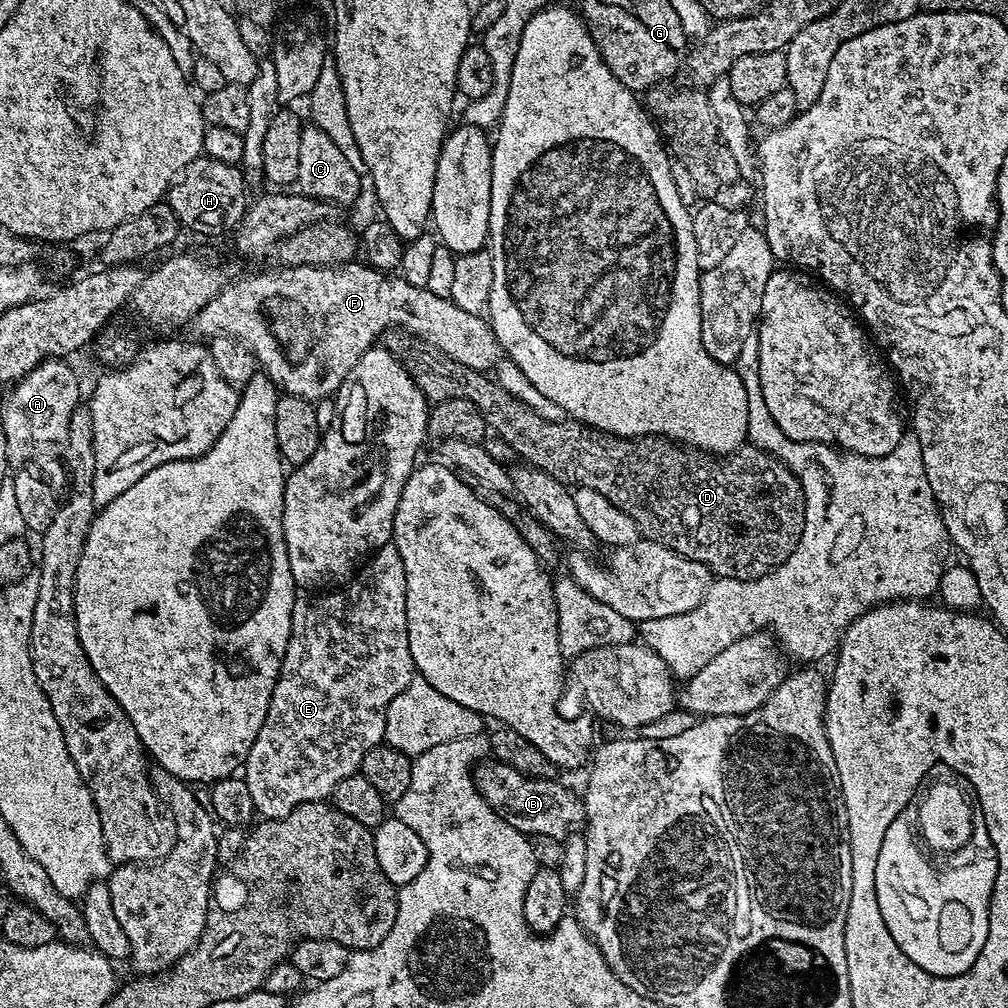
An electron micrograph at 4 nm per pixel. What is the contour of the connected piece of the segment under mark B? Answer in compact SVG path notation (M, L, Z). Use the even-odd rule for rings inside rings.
M488 758L485 764L474 768L476 789L482 794L483 803L487 804L505 825L516 828L523 835L531 838L546 834L546 838L563 841L573 835L576 828L585 823L584 801L568 788L559 784L559 779L539 780L536 776L527 776L510 766L500 763L495 758Z

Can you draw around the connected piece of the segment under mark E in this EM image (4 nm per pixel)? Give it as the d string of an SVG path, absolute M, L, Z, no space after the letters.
M389 542L372 553L370 563L372 565L365 570L364 576L357 575L351 583L344 586L349 586L349 588L341 587L339 590L328 590L323 594L304 594L294 602L290 642L286 646L286 654L282 658L274 694L270 698L270 710L266 710L266 722L262 722L262 730L258 730L258 738L254 738L254 746L250 746L250 754L242 769L242 778L246 782L246 786L250 786L250 798L254 798L257 813L265 820L281 820L283 816L290 814L290 810L294 810L300 804L327 801L332 795L334 786L338 786L338 782L342 782L342 778L357 775L362 758L366 758L368 751L384 739L386 710L390 706L390 702L394 702L394 698L398 698L398 694L402 694L402 690L406 690L406 686L410 686L414 675L414 665L410 654L408 627L406 626L406 570L402 566L402 556L398 554L396 545Z

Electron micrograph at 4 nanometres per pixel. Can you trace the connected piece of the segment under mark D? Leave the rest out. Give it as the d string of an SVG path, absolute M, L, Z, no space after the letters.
M403 328L388 329L382 337L382 347L408 371L425 400L437 404L446 398L466 397L478 406L485 425L491 431L493 428L496 431L493 433L515 455L517 452L525 465L542 470L563 484L598 490L598 494L610 498L618 510L626 510L626 514L634 518L637 533L643 539L702 562L717 577L757 580L782 566L802 538L805 496L800 479L777 456L756 448L750 442L717 458L695 447L677 444L666 436L629 438L603 432L571 418L547 420L529 404L514 398L491 375L470 370L462 366L462 362L454 362L447 354L431 348L424 340L410 335Z

